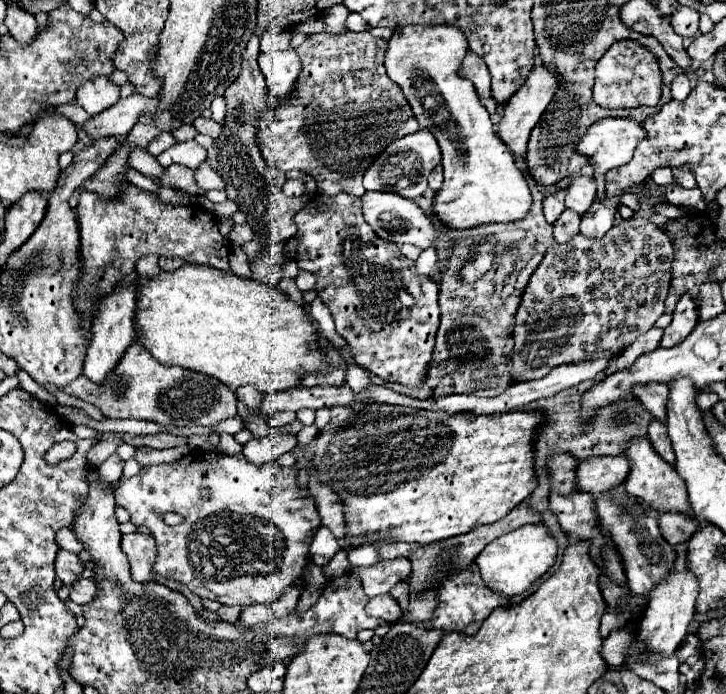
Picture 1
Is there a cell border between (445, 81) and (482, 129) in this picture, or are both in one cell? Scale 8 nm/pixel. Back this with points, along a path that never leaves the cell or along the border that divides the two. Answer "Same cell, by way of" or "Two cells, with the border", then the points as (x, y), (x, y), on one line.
Same cell, by way of (469, 103)

